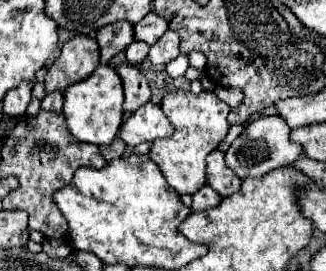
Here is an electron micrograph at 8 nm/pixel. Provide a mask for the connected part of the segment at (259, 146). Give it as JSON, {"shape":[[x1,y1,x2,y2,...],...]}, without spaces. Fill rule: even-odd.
{"shape":[[260,116,254,122,250,122,248,128,232,142,232,146,226,152,226,166,238,178,264,176,270,170,276,170,276,168,282,168,282,166,290,166,300,154,302,154,302,150,300,150,300,146,290,142,290,132,288,132,288,126,284,126,282,118]]}

